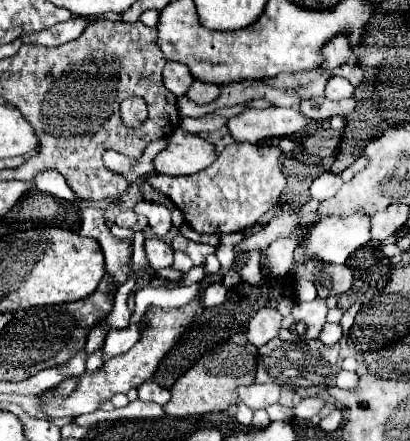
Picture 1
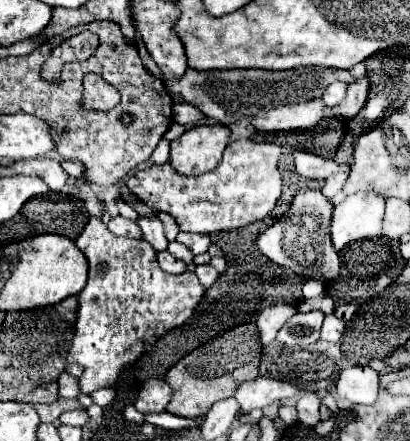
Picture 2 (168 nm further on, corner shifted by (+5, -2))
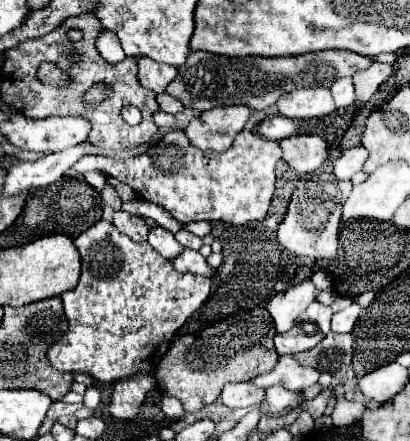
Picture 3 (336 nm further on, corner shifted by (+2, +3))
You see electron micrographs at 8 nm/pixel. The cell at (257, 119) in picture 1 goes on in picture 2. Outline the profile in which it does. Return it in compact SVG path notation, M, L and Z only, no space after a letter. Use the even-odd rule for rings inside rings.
M312 99L312 101L260 111L256 117L252 117L252 125L264 133L294 131L294 129L314 127L320 119L324 119L324 115L326 115L326 105L322 103L322 99Z

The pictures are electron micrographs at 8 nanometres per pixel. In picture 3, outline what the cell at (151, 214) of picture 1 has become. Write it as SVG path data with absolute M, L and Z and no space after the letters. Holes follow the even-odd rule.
M153 226L149 230L149 244L167 260L175 258L183 250L183 246L173 238L173 234L169 230L165 230L163 226Z

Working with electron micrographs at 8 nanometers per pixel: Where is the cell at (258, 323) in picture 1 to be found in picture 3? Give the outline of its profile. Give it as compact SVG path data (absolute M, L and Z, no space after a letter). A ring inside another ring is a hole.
M305 280L285 292L275 294L267 302L267 310L275 322L277 332L287 332L293 322L307 310L307 306L315 300L317 288L313 286L311 280Z

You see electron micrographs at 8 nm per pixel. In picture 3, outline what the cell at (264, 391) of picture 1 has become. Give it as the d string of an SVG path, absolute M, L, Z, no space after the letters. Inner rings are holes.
M281 356L277 366L271 372L265 372L251 382L259 388L271 388L271 386L283 386L287 390L303 390L319 380L319 370L301 366L293 360L293 356Z

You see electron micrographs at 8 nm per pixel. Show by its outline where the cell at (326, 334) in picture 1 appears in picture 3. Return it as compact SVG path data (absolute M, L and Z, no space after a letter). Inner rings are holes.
M351 304L349 308L333 314L333 322L331 322L331 330L337 332L337 334L345 334L345 332L351 332L353 326L355 326L355 320L359 316L361 308L357 304Z

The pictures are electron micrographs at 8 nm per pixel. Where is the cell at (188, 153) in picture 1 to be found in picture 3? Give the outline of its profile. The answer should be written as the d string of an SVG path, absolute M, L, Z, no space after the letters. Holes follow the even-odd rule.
M245 106L207 110L189 122L185 134L191 146L201 148L203 152L225 152L243 130L249 114L251 110L245 110Z

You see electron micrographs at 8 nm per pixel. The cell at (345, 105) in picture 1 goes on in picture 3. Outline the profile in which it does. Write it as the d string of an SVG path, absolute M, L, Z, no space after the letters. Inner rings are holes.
M371 64L367 70L361 70L353 76L353 86L355 86L355 102L365 104L377 88L391 76L393 68L391 64Z

